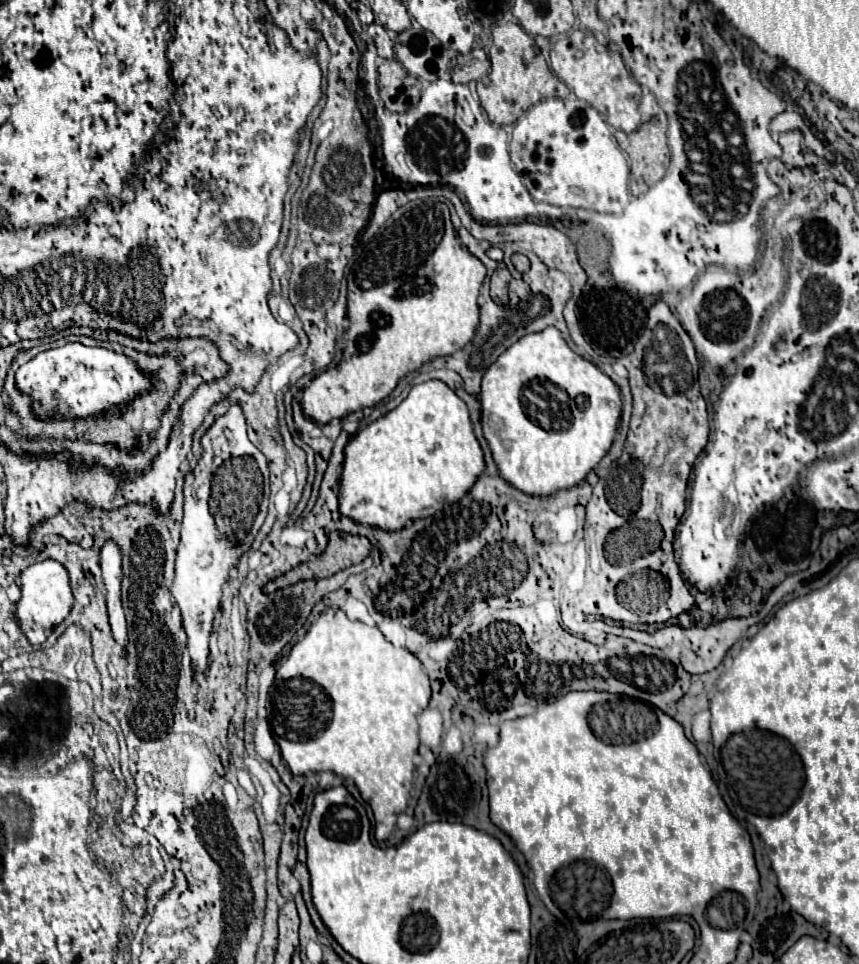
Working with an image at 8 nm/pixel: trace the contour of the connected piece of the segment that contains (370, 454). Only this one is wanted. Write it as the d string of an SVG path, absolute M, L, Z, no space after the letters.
M428 380L414 386L392 412L362 428L350 438L342 464L340 512L358 524L368 524L388 532L404 528L408 520L428 518L438 512L444 502L462 498L484 470L484 454L470 428L466 404L440 380Z

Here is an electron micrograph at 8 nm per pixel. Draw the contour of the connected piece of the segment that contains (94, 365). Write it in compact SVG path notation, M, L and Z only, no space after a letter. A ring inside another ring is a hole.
M76 342L34 356L30 362L18 368L16 384L22 392L34 398L38 414L46 418L90 416L92 412L102 412L116 404L126 404L136 394L152 388L150 378L140 374L126 356L106 348L88 348Z

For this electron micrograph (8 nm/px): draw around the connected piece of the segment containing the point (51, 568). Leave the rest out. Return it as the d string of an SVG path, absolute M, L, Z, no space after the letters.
M42 560L28 566L22 572L20 588L22 588L22 600L16 604L16 618L30 644L40 646L50 636L50 628L58 626L74 606L74 594L70 590L70 574L60 562Z

